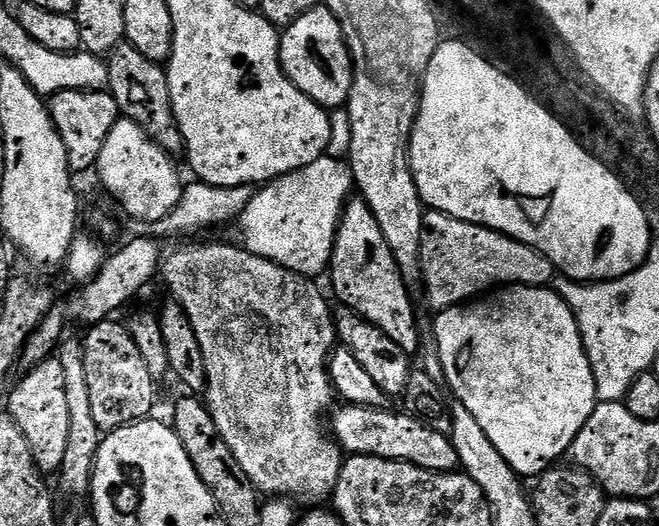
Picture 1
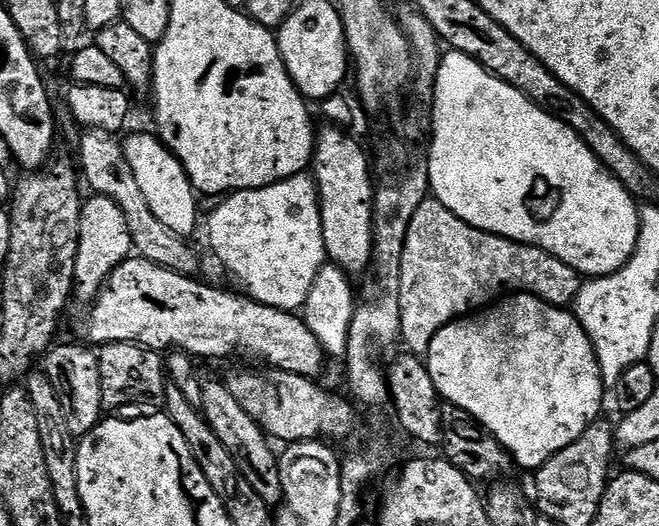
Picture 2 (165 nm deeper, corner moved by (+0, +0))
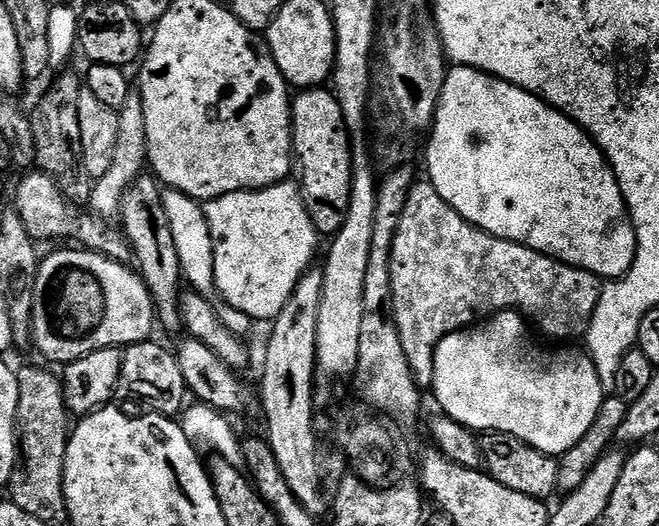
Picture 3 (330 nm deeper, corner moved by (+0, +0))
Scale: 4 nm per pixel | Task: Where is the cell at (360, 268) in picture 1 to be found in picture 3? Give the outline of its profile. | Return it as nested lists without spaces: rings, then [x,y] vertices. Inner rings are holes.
[[[317,86],[301,91],[300,97],[290,104],[292,118],[292,170],[294,183],[300,189],[300,197],[312,225],[321,237],[332,238],[343,226],[347,215],[348,197],[351,194],[351,148],[348,145],[348,127],[344,124],[342,106],[327,87]]]

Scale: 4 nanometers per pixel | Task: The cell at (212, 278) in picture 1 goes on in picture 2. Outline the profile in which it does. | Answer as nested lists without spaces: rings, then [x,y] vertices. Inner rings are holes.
[[[93,128],[83,133],[80,140],[80,160],[78,168],[82,173],[85,185],[92,187],[91,191],[98,196],[105,196],[118,202],[122,214],[126,214],[126,224],[130,226],[130,238],[133,249],[143,259],[154,262],[163,268],[180,272],[183,276],[192,276],[200,268],[200,260],[194,249],[188,245],[185,237],[179,236],[173,230],[167,229],[155,218],[153,211],[146,203],[134,174],[131,172],[130,162],[124,153],[124,146],[115,135],[101,128]]]

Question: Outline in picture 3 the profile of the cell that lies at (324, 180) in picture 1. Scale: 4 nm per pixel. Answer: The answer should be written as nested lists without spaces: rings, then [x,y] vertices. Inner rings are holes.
[[[285,182],[272,188],[231,192],[219,196],[217,200],[207,201],[203,210],[213,238],[214,278],[219,299],[224,299],[227,307],[242,310],[242,314],[252,317],[253,321],[275,320],[282,306],[286,306],[302,274],[313,265],[312,255],[316,252],[318,233],[304,208],[300,189],[295,183]]]

